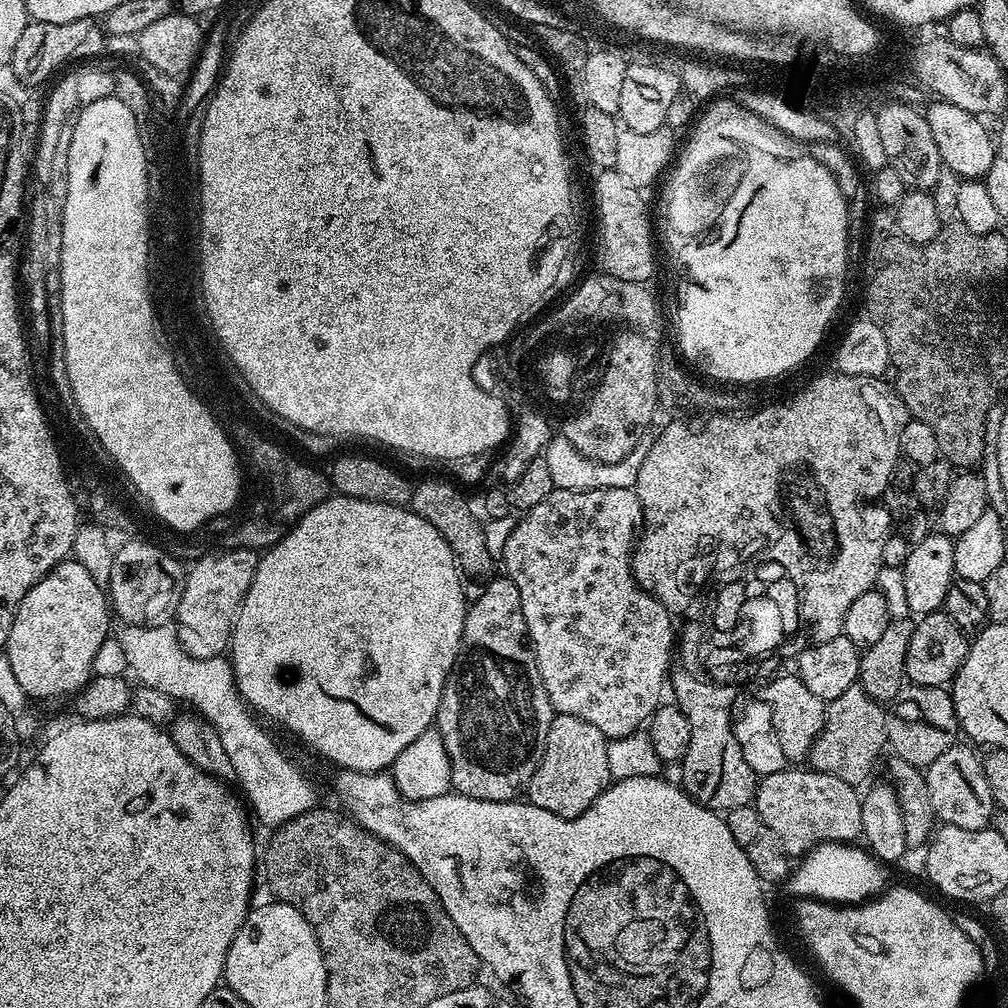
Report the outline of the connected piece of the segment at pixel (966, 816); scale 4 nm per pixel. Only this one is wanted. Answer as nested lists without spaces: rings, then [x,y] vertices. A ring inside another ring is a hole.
[[[953,746],[939,758],[934,758],[924,772],[926,786],[930,790],[930,802],[941,825],[958,826],[962,830],[982,830],[994,820],[994,805],[990,794],[990,782],[986,782],[981,757],[971,752],[973,749]]]

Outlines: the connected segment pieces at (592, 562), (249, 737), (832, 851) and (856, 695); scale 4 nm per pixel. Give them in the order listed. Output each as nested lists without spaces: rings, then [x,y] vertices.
[[[556,488],[544,500],[533,508],[525,511],[523,515],[517,519],[513,527],[513,532],[506,540],[504,553],[502,555],[502,563],[506,571],[507,579],[514,582],[514,586],[518,586],[518,598],[522,602],[522,618],[526,622],[526,630],[528,631],[528,643],[532,645],[532,650],[536,654],[536,665],[538,666],[538,674],[542,678],[542,686],[546,690],[546,694],[550,698],[553,709],[559,714],[570,714],[574,718],[582,718],[582,722],[590,722],[590,726],[595,726],[597,730],[602,730],[602,734],[607,736],[609,740],[617,740],[623,736],[631,736],[633,732],[637,731],[645,722],[651,720],[652,715],[660,707],[662,701],[666,696],[666,685],[670,680],[670,667],[668,663],[672,660],[672,636],[674,640],[674,623],[673,617],[670,615],[667,608],[665,608],[661,600],[657,600],[651,592],[646,591],[644,588],[637,584],[636,580],[632,577],[632,550],[638,539],[638,529],[641,527],[642,517],[640,514],[640,503],[636,497],[635,491],[629,488],[598,488],[598,489],[562,489]]]
[[[129,624],[121,628],[118,639],[126,656],[127,671],[133,672],[143,687],[162,690],[162,694],[169,696],[173,702],[185,700],[193,704],[197,708],[193,709],[203,719],[209,720],[214,730],[218,730],[218,739],[230,757],[230,766],[234,766],[235,783],[240,783],[239,791],[255,819],[257,816],[268,830],[275,830],[290,822],[290,818],[317,807],[315,786],[252,721],[253,713],[236,689],[232,662],[227,655],[194,658],[186,654],[172,626],[145,628]]]
[[[824,843],[807,853],[800,866],[789,875],[786,888],[796,898],[823,900],[825,903],[851,905],[863,903],[882,892],[889,883],[889,867],[867,849],[856,844]]]
[[[859,683],[850,686],[842,698],[827,701],[824,713],[824,728],[818,734],[814,746],[808,751],[807,763],[815,771],[834,774],[842,782],[853,786],[860,783],[872,772],[880,751],[888,744],[886,708],[881,701],[870,698]]]

